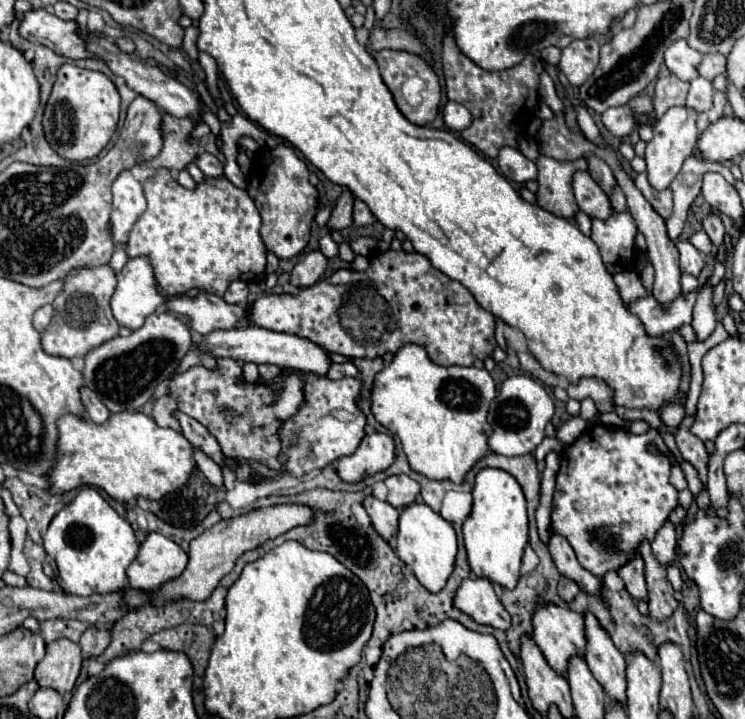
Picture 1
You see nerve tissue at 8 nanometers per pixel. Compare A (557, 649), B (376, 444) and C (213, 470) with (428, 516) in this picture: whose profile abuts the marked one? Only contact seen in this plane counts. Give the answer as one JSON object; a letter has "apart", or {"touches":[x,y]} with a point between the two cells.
{"A":"apart","B":"apart","C":"apart"}

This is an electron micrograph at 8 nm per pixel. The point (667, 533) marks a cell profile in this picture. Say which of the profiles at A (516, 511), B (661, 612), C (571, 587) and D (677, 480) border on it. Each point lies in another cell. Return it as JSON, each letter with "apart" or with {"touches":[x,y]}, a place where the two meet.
{"A":"apart","B":{"touches":[655,556]},"C":"apart","D":"apart"}

